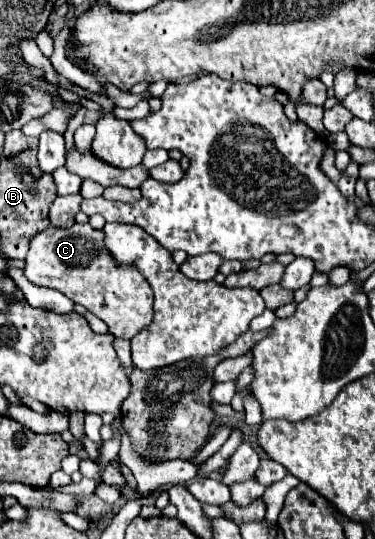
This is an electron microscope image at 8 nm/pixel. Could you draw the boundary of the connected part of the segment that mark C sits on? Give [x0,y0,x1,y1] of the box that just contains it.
[24,224,154,340]

